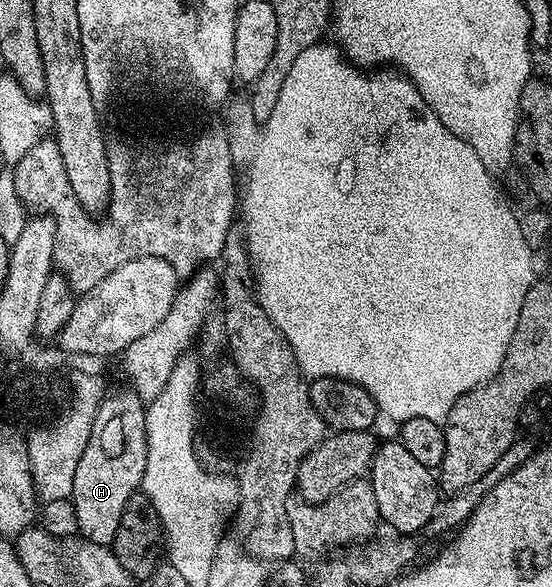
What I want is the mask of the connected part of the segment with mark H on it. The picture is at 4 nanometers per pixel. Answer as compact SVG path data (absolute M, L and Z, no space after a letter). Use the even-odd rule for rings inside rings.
M132 389L115 391L103 396L92 421L92 431L86 434L86 443L79 452L77 469L70 495L71 504L77 509L79 535L102 547L110 547L117 537L117 525L121 525L121 513L125 513L125 501L140 490L146 461L146 406Z

